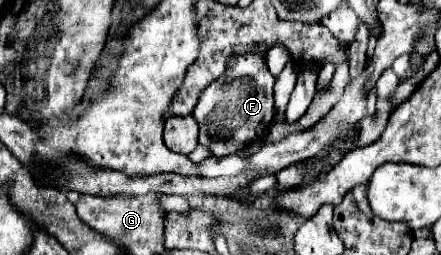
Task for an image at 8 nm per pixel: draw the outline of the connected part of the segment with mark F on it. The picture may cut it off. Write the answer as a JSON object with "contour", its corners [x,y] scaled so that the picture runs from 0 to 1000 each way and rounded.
{"contour":[[[553,212],[517,243],[517,275],[503,306],[481,322],[435,439],[454,486],[454,565],[476,588],[476,604],[531,604],[567,557],[585,557],[603,533],[621,471],[621,298],[608,282],[603,227],[580,227],[580,212]]]}

